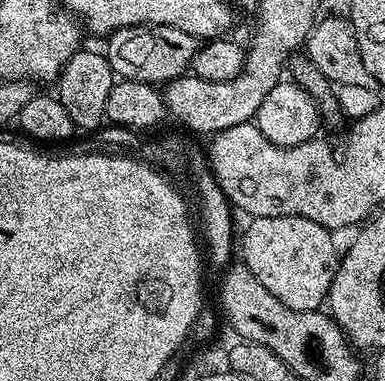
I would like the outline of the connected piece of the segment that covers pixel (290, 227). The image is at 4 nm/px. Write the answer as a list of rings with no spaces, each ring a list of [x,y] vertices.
[[[255,217],[248,222],[245,234],[239,237],[239,257],[249,268],[251,275],[279,299],[287,307],[295,311],[320,310],[326,304],[329,288],[337,274],[339,249],[333,242],[334,234],[324,229],[319,223],[311,223],[311,219],[302,217]]]

